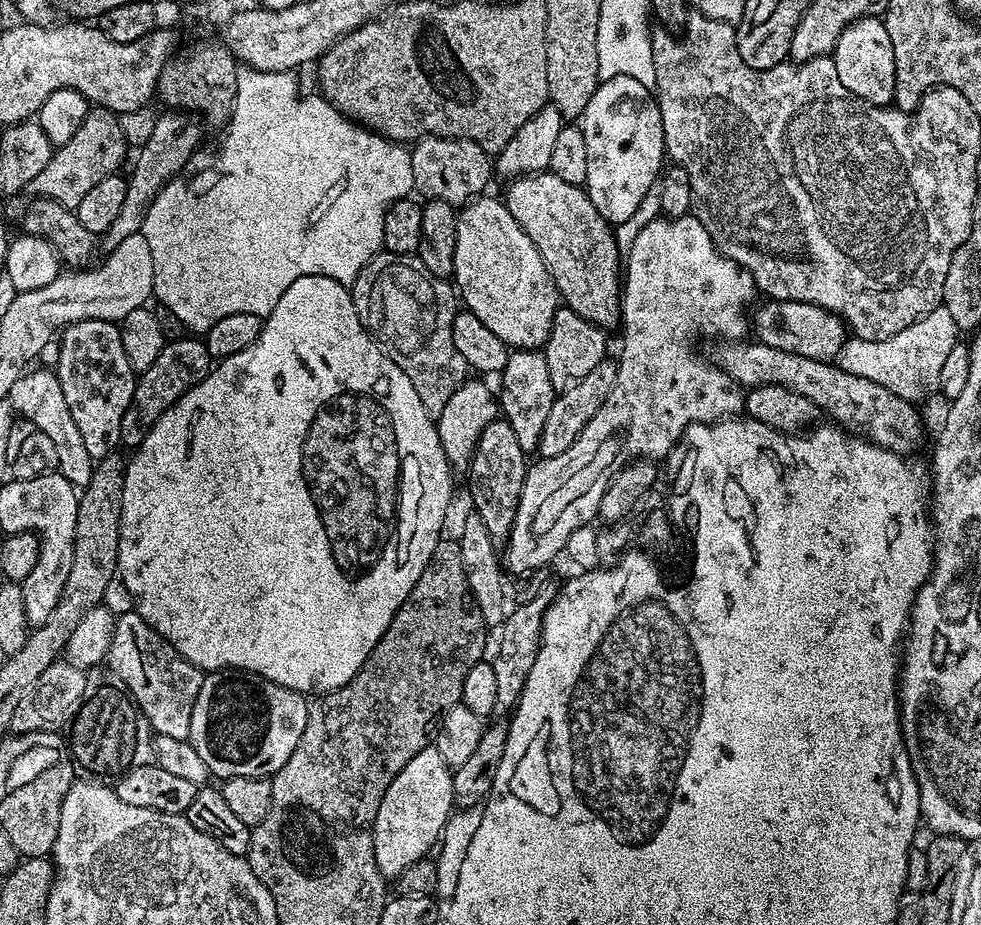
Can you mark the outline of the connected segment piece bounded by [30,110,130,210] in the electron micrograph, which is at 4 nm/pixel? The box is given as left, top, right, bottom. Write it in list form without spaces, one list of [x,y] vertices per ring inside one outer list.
[[[107,110],[89,111],[87,118],[74,130],[74,138],[53,151],[46,170],[32,180],[31,191],[34,190],[37,197],[54,199],[62,206],[75,210],[82,200],[82,194],[86,194],[86,190],[90,190],[90,186],[102,178],[113,175],[127,152],[130,152],[130,145],[124,137],[120,116]]]

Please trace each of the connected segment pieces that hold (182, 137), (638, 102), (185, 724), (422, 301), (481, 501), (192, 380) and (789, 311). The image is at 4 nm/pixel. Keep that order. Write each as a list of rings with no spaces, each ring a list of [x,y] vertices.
[[[170,110],[156,117],[152,137],[135,153],[136,165],[132,168],[132,176],[127,177],[128,189],[126,199],[122,202],[122,210],[118,210],[118,218],[106,229],[109,245],[115,246],[126,238],[137,235],[143,229],[144,219],[152,199],[160,193],[161,188],[173,179],[184,168],[184,163],[192,156],[196,143],[200,140],[200,126],[187,111]]]
[[[615,76],[614,78],[601,82],[601,84],[596,88],[596,93],[594,93],[594,95],[590,98],[590,102],[584,111],[584,115],[582,117],[582,127],[584,130],[584,137],[586,138],[586,158],[588,159],[586,162],[586,178],[584,179],[586,191],[590,199],[594,202],[596,209],[604,215],[604,219],[611,222],[613,225],[619,226],[623,220],[630,219],[631,216],[639,210],[640,203],[644,200],[644,195],[651,190],[652,183],[654,183],[654,188],[658,177],[661,175],[662,167],[660,168],[660,163],[663,162],[664,156],[666,160],[664,127],[662,126],[662,114],[660,113],[660,105],[657,97],[654,95],[653,89],[647,84],[638,82],[638,78],[634,78],[633,76]]]
[[[135,610],[116,617],[106,664],[118,674],[139,715],[148,719],[156,736],[188,740],[194,702],[198,702],[198,690],[202,690],[205,673],[180,655],[173,644],[163,640]]]
[[[381,250],[352,281],[350,291],[360,323],[372,333],[376,343],[400,367],[402,374],[410,378],[410,386],[414,386],[429,416],[439,416],[442,406],[450,402],[450,394],[454,394],[454,390],[458,390],[458,386],[470,376],[466,358],[462,358],[458,346],[454,346],[452,323],[458,311],[458,296],[453,285],[445,277],[430,274],[419,255],[399,256]]]
[[[497,418],[488,423],[486,430],[482,430],[472,461],[468,463],[466,479],[468,492],[476,506],[475,513],[482,518],[486,530],[490,530],[490,538],[498,546],[507,545],[512,533],[522,486],[529,470],[529,465],[524,464],[524,460],[526,454],[522,446],[518,446],[518,437],[514,435],[514,430],[506,419]]]
[[[203,339],[168,340],[158,358],[154,358],[145,372],[136,377],[136,389],[132,395],[130,406],[126,414],[122,414],[122,430],[120,431],[120,444],[135,450],[140,447],[144,436],[158,422],[158,418],[167,408],[174,406],[182,394],[186,394],[191,388],[196,387],[205,376],[208,375],[214,364],[214,357],[208,352]]]
[[[783,298],[784,300],[772,300],[769,304],[764,304],[754,316],[754,332],[758,335],[759,343],[766,346],[774,346],[778,350],[786,350],[794,354],[802,354],[815,360],[839,357],[840,351],[844,349],[846,343],[846,324],[837,313],[829,312],[826,308],[820,308],[817,304],[804,304],[801,300]]]

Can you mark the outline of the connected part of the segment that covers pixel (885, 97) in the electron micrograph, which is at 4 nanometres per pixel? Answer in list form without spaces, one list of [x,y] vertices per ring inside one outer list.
[[[862,16],[848,25],[836,43],[834,53],[838,79],[842,86],[858,98],[866,98],[871,104],[893,103],[896,94],[896,67],[894,66],[894,46],[890,42],[890,34],[886,30],[883,19],[878,16]]]

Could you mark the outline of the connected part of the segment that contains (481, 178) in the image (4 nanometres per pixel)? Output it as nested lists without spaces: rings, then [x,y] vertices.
[[[425,134],[411,145],[410,151],[412,183],[415,191],[421,192],[421,197],[445,200],[453,206],[464,206],[477,199],[487,189],[484,187],[494,180],[493,157],[473,140],[464,140],[460,136]]]

